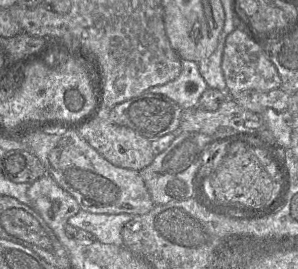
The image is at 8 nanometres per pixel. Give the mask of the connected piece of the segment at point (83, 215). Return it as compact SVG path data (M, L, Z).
M80 209L76 215L68 219L68 223L77 229L92 233L99 242L124 246L121 231L133 218L134 215L126 213L91 213Z

